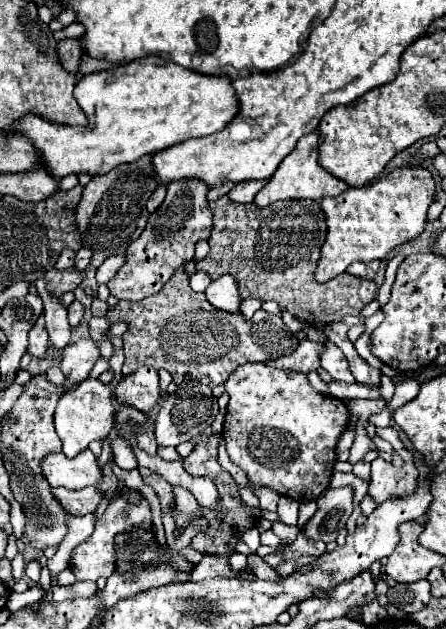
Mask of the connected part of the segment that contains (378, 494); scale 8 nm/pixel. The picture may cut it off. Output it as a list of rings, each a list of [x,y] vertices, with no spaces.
[[[377,428],[377,436],[391,442],[401,460],[373,460],[371,462],[371,484],[369,494],[375,504],[383,504],[391,498],[403,498],[417,488],[417,468],[413,464],[411,452],[405,450],[397,430]]]

